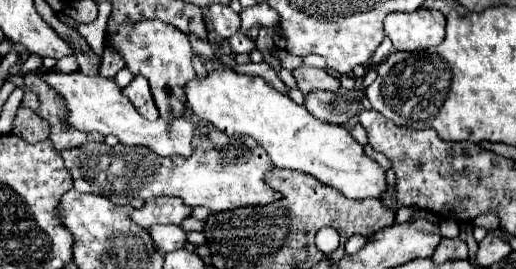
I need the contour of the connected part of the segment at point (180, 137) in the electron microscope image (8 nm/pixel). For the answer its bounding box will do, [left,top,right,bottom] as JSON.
[45,72,197,156]

